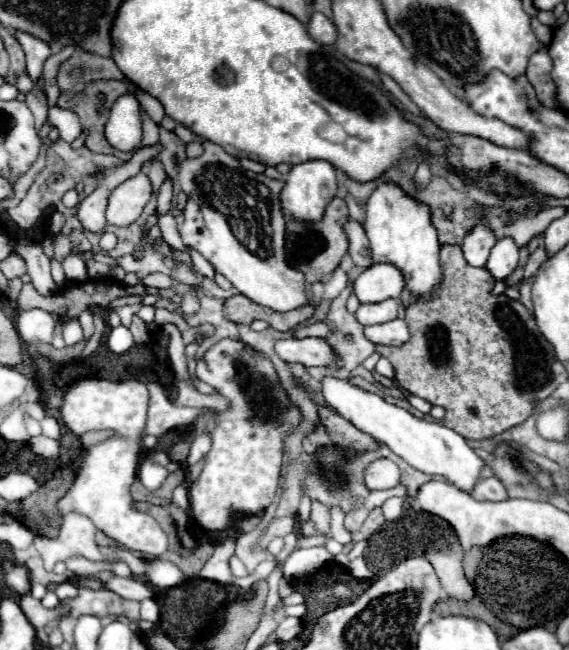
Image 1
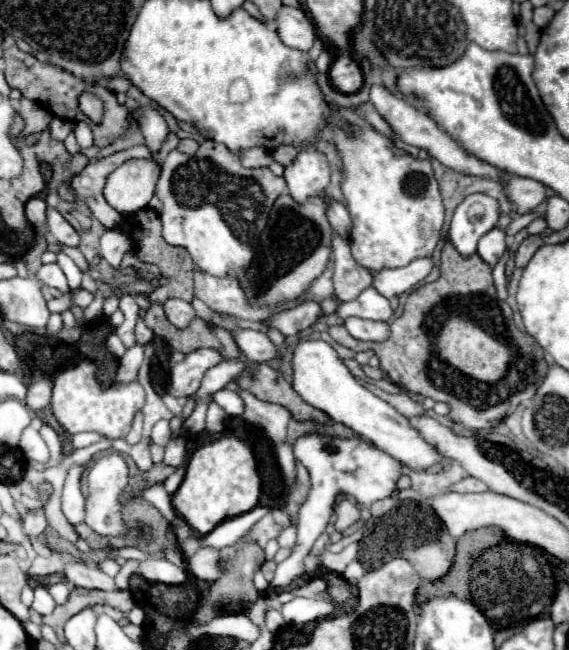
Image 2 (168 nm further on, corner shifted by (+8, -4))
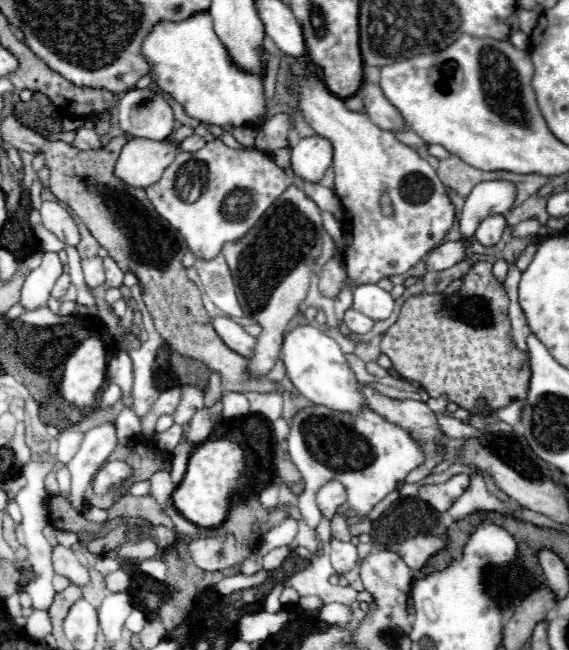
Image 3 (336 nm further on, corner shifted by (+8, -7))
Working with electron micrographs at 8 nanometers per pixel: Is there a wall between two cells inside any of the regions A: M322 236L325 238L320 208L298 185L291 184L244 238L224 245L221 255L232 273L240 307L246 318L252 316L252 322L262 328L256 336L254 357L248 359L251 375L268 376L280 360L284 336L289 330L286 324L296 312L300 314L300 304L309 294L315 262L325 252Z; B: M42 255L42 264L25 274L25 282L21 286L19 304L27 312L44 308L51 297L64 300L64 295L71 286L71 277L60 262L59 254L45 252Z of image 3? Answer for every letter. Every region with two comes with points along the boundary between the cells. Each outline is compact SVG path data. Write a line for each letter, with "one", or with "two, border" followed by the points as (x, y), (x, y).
A: one
B: two, border (66, 272), (56, 281), (50, 293), (51, 296)

